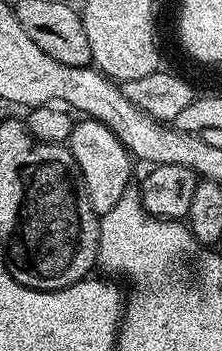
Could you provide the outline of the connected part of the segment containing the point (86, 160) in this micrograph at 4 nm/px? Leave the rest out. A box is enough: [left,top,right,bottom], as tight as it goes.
[65,117,133,216]

